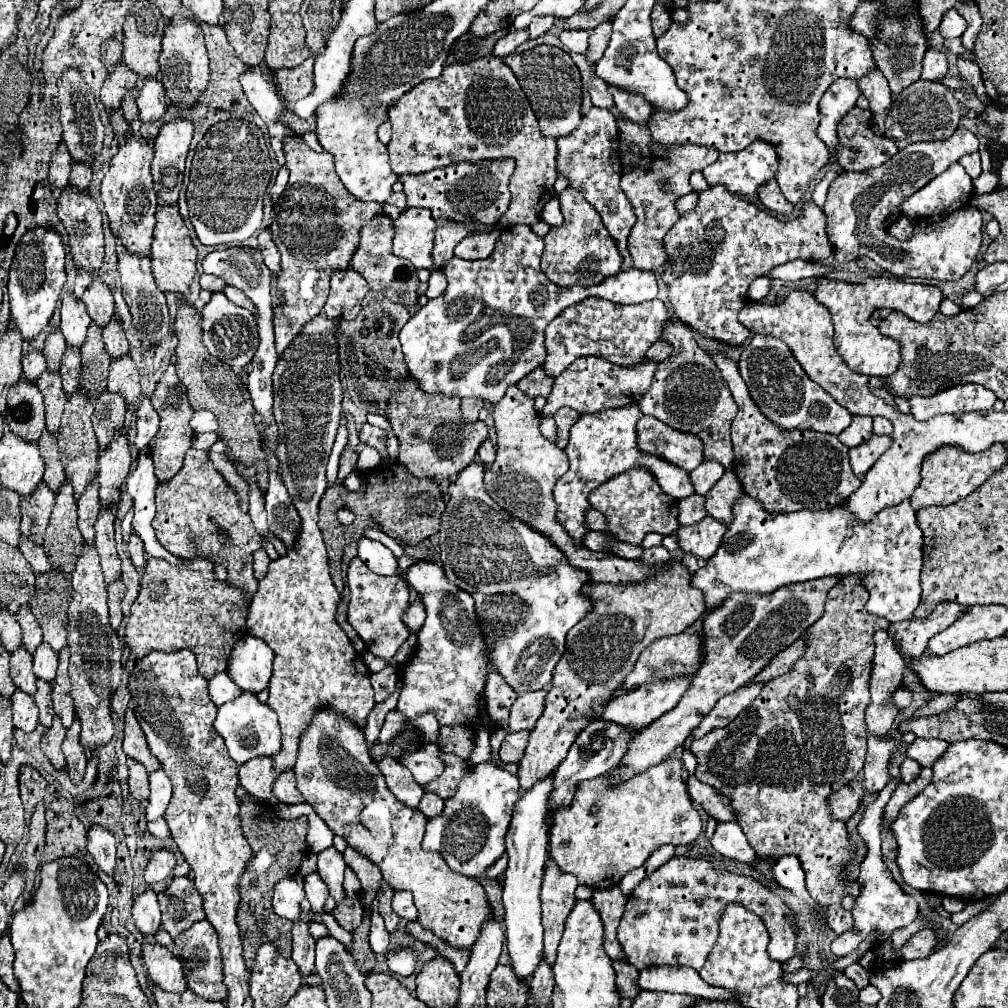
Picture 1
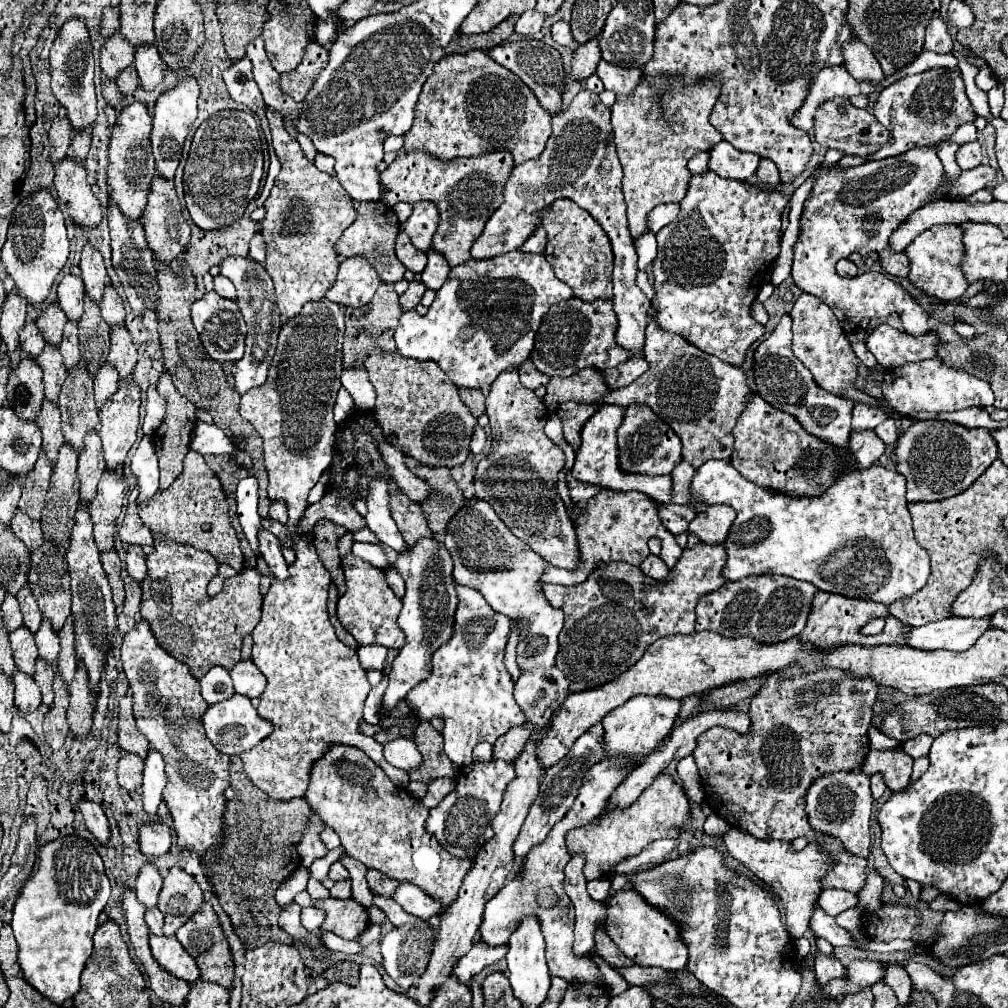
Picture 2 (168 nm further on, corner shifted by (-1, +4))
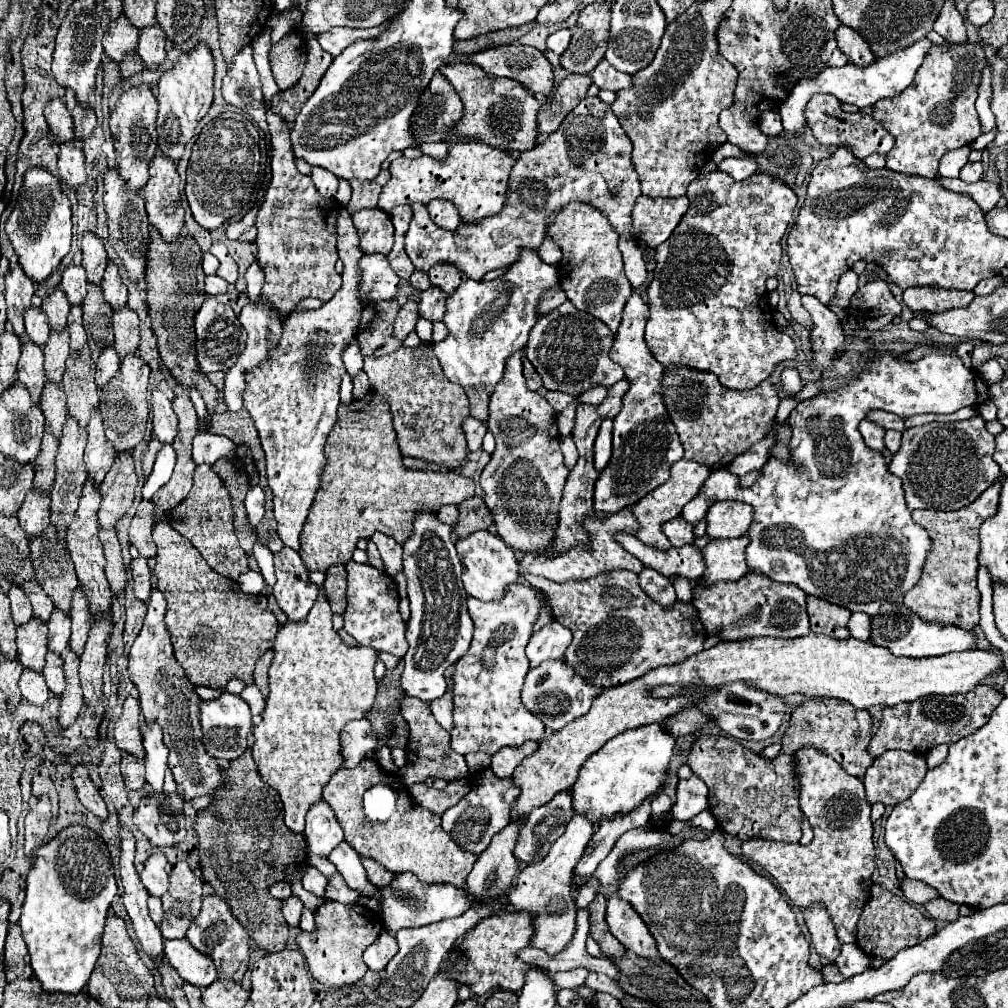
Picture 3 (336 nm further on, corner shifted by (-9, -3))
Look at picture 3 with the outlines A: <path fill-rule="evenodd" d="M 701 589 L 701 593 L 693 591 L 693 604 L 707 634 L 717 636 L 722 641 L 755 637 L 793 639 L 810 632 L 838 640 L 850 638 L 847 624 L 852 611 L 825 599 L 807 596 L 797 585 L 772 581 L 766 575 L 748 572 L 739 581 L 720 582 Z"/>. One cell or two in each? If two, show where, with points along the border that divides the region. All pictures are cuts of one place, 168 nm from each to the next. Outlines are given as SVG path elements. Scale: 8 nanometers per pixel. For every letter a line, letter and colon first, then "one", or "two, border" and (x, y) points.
A: two, border (808, 596), (806, 599), (806, 613), (811, 631)

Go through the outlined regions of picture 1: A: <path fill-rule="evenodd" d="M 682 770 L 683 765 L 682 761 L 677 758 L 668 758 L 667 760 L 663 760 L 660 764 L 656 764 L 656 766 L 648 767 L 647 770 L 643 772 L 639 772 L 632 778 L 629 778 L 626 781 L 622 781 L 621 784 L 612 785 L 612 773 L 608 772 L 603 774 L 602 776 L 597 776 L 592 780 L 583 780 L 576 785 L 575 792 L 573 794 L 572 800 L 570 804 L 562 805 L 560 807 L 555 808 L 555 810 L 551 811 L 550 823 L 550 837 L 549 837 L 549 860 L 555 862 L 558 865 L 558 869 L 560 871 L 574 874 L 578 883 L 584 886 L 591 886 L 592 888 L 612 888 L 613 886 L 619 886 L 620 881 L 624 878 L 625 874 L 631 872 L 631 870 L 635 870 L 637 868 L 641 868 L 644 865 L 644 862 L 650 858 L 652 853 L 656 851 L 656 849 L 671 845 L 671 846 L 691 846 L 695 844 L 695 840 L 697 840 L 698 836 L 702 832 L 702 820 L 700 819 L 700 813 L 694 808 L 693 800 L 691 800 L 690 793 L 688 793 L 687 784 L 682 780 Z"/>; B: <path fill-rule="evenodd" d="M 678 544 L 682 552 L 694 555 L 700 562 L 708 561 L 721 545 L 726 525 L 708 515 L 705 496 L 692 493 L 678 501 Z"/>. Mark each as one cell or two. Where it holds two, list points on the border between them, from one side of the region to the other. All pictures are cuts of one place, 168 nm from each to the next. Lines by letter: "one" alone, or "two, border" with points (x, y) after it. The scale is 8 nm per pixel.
A: one
B: two, border (709, 515), (695, 523), (680, 525)

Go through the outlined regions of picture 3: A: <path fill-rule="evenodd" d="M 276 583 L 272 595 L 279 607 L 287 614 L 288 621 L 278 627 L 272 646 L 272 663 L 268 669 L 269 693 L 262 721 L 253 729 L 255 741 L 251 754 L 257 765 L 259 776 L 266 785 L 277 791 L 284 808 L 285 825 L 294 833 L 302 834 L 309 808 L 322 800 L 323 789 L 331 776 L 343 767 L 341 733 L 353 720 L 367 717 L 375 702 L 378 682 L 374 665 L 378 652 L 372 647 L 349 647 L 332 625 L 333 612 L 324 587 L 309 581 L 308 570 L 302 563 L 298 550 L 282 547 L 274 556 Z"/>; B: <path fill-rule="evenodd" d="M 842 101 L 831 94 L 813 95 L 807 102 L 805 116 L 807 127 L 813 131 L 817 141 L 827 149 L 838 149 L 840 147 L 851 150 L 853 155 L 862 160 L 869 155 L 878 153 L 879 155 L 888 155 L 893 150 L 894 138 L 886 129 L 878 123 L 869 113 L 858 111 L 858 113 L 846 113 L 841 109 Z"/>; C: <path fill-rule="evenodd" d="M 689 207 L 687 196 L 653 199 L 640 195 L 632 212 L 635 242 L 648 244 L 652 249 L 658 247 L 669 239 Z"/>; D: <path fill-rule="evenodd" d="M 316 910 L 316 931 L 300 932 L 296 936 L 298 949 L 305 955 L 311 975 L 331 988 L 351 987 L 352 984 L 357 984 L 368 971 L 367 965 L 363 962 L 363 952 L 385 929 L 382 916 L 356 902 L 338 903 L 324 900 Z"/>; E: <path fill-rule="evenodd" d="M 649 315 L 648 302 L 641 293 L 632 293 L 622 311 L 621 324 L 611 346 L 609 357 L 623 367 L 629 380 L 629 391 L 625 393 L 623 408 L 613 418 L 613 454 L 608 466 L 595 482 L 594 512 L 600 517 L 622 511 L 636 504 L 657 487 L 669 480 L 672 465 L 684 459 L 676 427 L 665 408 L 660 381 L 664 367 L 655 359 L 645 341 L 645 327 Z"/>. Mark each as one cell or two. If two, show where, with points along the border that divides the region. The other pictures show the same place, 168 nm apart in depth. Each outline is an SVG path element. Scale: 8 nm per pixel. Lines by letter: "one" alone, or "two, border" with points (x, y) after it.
A: two, border (318, 586), (314, 603), (308, 610), (305, 618), (301, 620), (288, 620)
B: one
C: one
D: one
E: one

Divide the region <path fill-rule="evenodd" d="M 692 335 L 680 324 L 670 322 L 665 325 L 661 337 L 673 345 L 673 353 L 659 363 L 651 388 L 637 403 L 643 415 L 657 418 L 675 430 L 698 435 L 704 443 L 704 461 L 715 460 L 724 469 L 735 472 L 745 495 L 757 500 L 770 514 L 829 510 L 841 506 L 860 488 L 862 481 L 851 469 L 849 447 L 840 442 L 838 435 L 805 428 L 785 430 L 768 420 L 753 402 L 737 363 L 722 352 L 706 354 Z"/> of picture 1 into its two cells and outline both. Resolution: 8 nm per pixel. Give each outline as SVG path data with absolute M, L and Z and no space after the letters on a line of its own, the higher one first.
M670 322L665 325L661 337L673 345L673 353L659 363L651 388L637 404L643 415L657 418L675 430L698 435L704 443L704 461L715 460L724 469L731 469L734 459L731 425L738 405L716 363L698 346L692 335L680 324Z
M710 352L710 356L738 405L731 425L734 455L731 470L739 478L745 495L757 500L766 512L782 514L829 510L841 506L860 488L862 481L851 469L849 447L840 442L838 435L805 428L780 428L756 407L737 363L722 352Z

